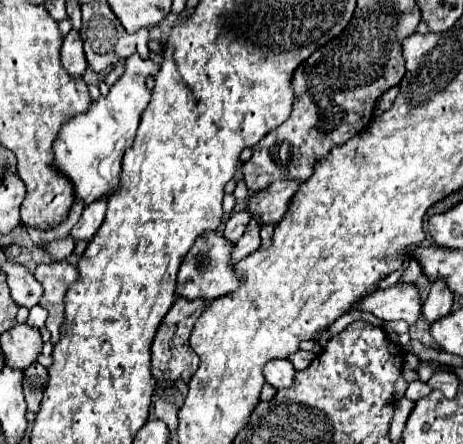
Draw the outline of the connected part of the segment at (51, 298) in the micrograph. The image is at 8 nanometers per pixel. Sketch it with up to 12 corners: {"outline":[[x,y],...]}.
{"outline":[[67,261],[41,263],[35,279],[45,289],[39,305],[49,311],[51,343],[61,337],[63,297],[79,279]]}

